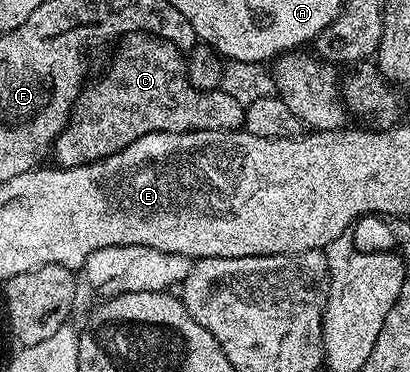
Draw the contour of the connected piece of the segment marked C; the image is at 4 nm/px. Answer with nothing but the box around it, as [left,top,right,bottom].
[53,33,245,166]

